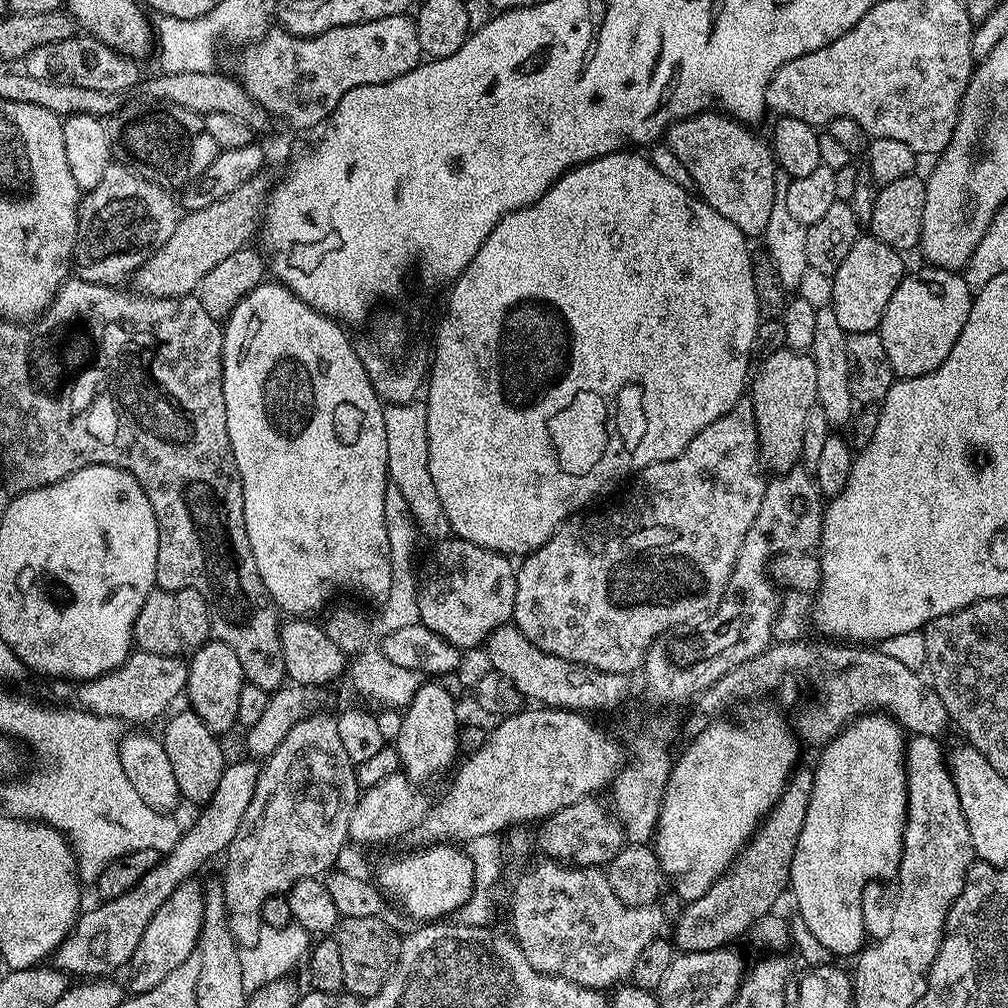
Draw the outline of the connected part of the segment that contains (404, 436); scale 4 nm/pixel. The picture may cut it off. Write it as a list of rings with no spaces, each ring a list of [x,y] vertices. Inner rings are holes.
[[[420,400],[412,401],[409,404],[387,404],[384,407],[383,421],[386,422],[386,430],[383,436],[387,439],[387,468],[389,481],[398,486],[410,510],[415,516],[417,531],[424,537],[434,538],[433,540],[447,539],[451,533],[449,519],[442,509],[442,502],[438,499],[438,492],[434,490],[434,482],[429,470],[429,438],[426,435],[426,414],[427,405]]]

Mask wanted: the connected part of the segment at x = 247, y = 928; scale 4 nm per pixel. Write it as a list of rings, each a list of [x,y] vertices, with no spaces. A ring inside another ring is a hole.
[[[324,710],[299,720],[263,761],[258,786],[254,786],[254,798],[250,798],[250,807],[242,818],[242,826],[238,826],[238,834],[234,834],[234,842],[230,842],[222,874],[229,926],[240,948],[249,948],[258,942],[262,902],[266,902],[266,898],[286,894],[294,882],[307,876],[323,877],[337,867],[336,859],[344,844],[349,843],[350,814],[354,814],[361,791],[352,759],[342,747],[342,738],[338,738],[336,716],[327,716]]]

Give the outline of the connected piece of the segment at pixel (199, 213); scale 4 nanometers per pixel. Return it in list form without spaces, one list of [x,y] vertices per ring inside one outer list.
[[[261,174],[242,182],[234,194],[226,194],[222,202],[213,202],[202,210],[184,212],[177,219],[170,242],[162,246],[151,258],[136,269],[130,277],[130,284],[141,296],[186,296],[199,289],[202,278],[222,262],[234,250],[247,248],[253,243],[264,218],[264,209],[270,195],[270,180]]]

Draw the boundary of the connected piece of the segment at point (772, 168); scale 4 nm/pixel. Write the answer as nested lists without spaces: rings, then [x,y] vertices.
[[[705,110],[668,126],[667,146],[690,172],[695,191],[722,218],[730,218],[749,238],[763,237],[774,205],[778,169],[772,145],[747,124],[719,110]]]

